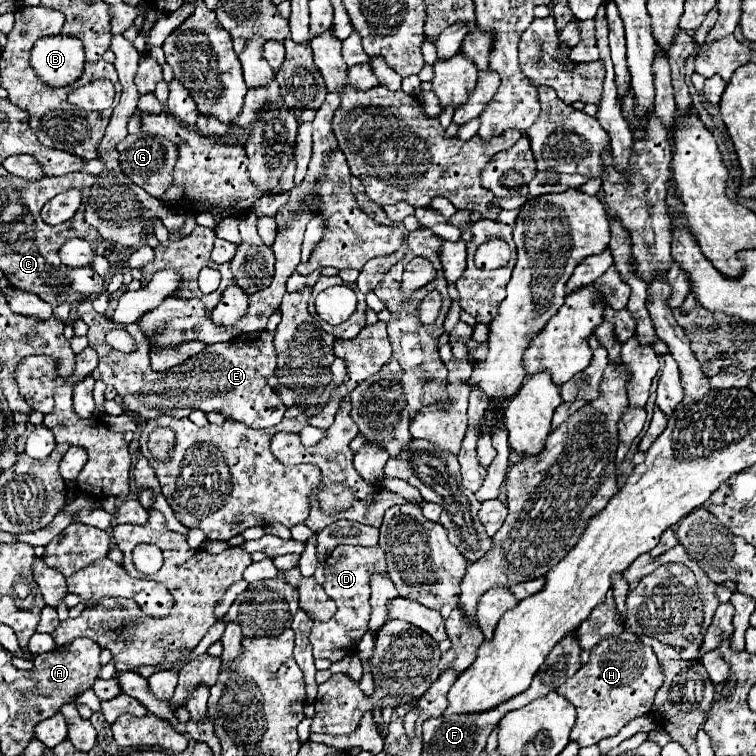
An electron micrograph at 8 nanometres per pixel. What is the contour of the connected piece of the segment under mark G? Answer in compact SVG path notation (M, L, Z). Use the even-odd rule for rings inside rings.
M139 133L139 135L127 135L123 141L117 143L115 149L119 151L121 171L135 185L143 187L153 197L159 197L159 195L163 195L169 189L169 183L173 181L173 167L175 167L175 161L179 157L179 151L177 151L177 145L175 143L171 143L165 137Z

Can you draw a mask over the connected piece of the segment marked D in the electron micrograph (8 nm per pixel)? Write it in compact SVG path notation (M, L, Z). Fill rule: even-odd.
M351 545L335 547L329 561L325 563L323 589L337 603L337 613L327 623L313 621L309 641L313 645L313 657L315 659L325 657L325 659L331 659L335 663L335 661L341 661L343 657L357 651L357 645L367 631L367 623L369 623L369 615L371 615L369 581L371 581L373 573L387 573L385 553L379 545L375 545L375 547L351 547Z

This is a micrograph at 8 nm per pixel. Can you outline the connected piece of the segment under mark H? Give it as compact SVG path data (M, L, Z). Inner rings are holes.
M623 631L617 637L609 637L609 639L601 641L597 647L593 647L589 663L583 665L573 677L569 677L559 687L559 693L577 709L577 723L571 731L571 741L577 741L579 747L597 745L601 739L617 735L631 719L651 713L653 697L655 697L657 689L663 685L663 681L665 681L665 675L663 675L663 669L655 657L653 649L649 645L641 643L635 633Z

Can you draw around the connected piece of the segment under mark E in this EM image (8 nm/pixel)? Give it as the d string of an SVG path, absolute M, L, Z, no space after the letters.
M91 299L81 301L77 313L89 325L89 347L93 347L99 355L99 365L91 373L93 379L101 379L103 383L111 385L123 397L123 405L131 413L137 413L141 419L155 419L157 415L185 417L195 409L201 409L205 413L223 411L227 418L245 423L253 429L273 427L283 419L285 405L277 397L277 393L267 387L267 379L277 367L273 333L253 331L239 335L237 339L231 339L227 343L207 345L205 351L189 357L185 363L157 373L149 365L149 343L135 323L125 325L123 329L133 335L139 349L135 353L121 353L109 347L105 341L105 333L119 325L109 321L105 315L99 315L91 307Z

